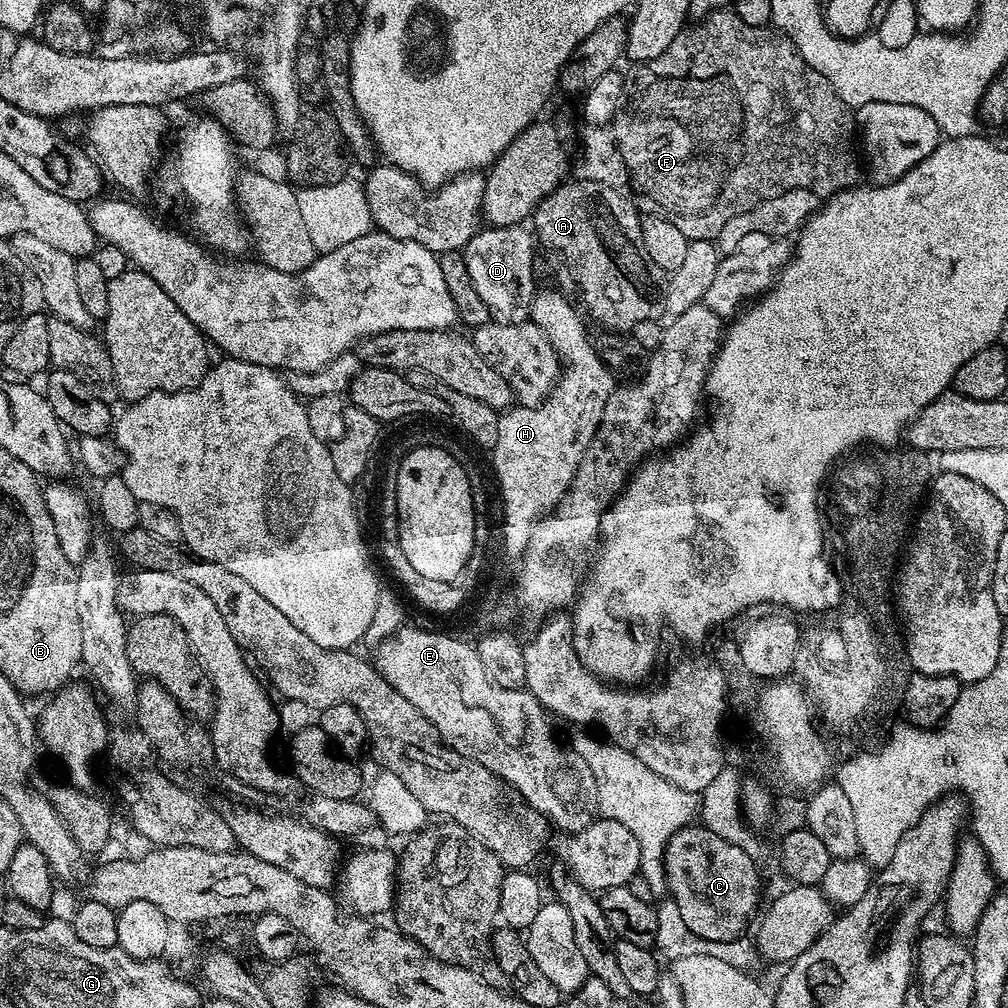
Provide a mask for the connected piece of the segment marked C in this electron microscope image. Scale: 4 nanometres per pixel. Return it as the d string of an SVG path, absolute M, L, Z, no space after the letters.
M689 826L678 830L664 851L664 873L668 879L667 891L677 904L683 921L701 938L714 942L726 942L745 935L744 927L757 915L760 904L760 872L756 869L754 856L742 846L714 834L703 826Z

